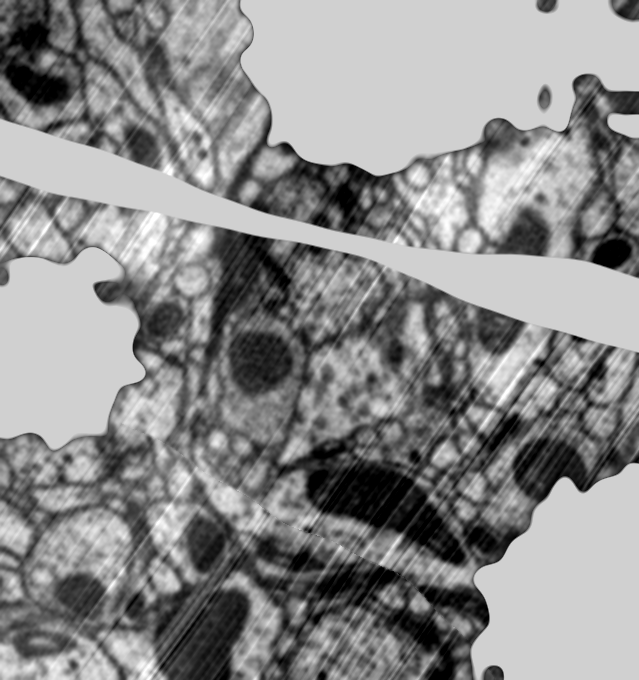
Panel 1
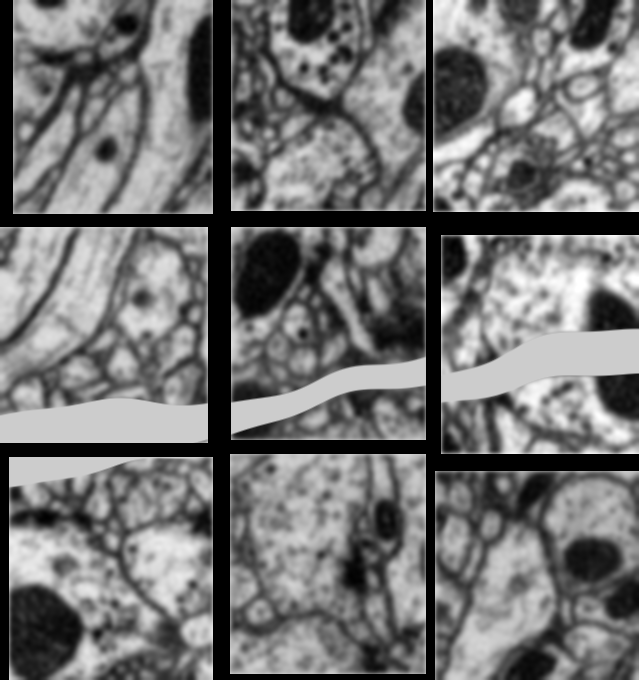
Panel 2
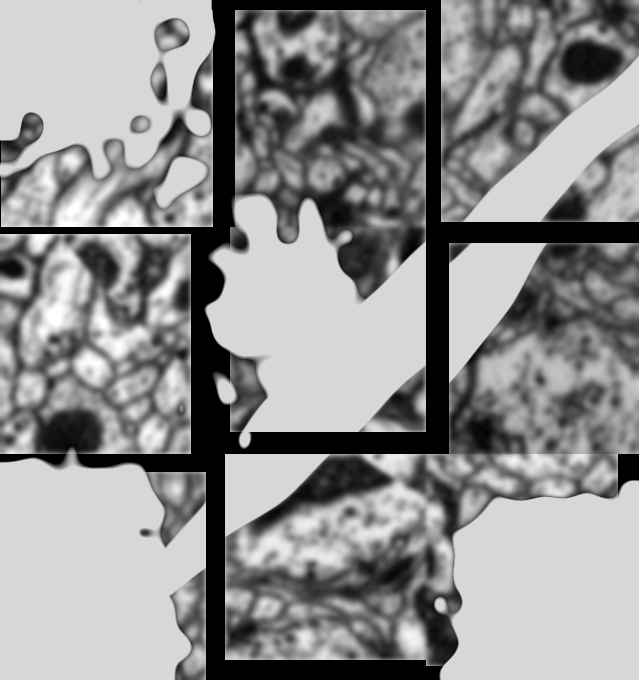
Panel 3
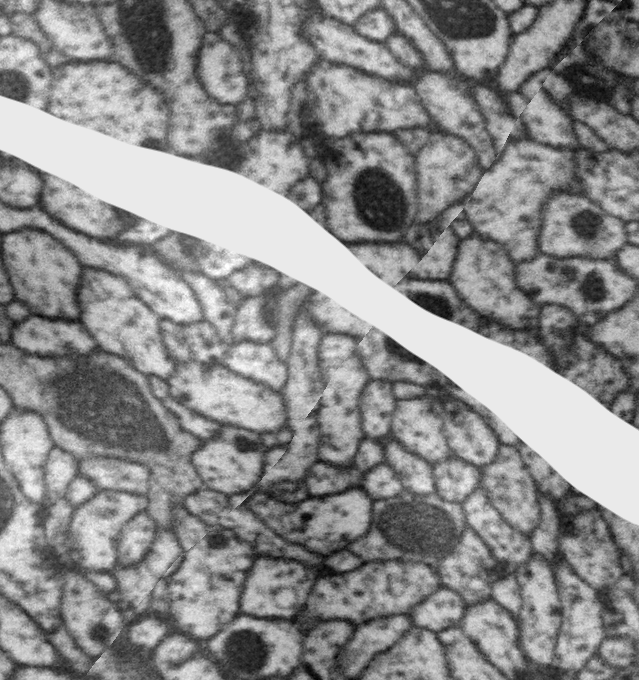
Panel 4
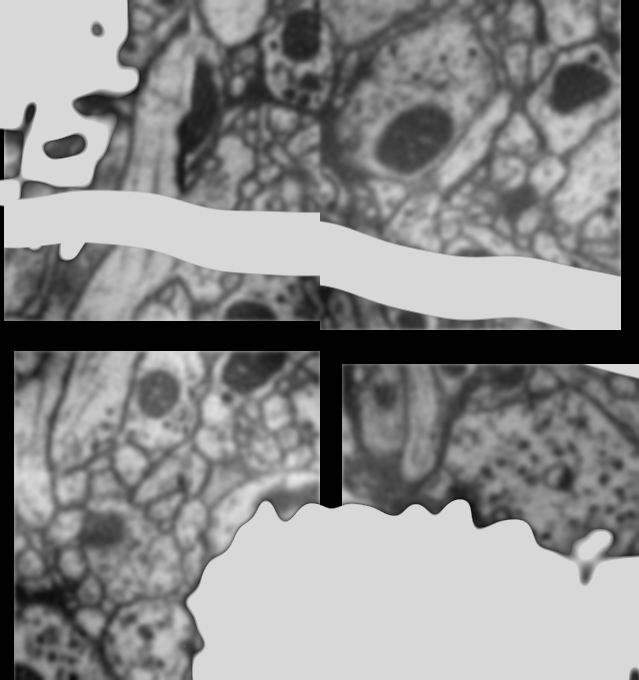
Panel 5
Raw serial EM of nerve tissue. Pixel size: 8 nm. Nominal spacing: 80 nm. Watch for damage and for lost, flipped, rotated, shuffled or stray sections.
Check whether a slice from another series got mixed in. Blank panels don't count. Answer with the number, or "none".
4

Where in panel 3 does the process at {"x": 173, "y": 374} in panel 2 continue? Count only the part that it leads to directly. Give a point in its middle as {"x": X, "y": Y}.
{"x": 152, "y": 432}

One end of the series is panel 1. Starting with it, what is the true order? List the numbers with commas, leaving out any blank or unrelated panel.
1, 3, 5, 2

